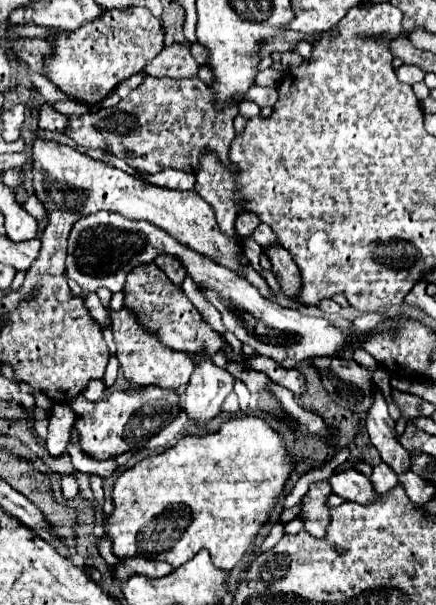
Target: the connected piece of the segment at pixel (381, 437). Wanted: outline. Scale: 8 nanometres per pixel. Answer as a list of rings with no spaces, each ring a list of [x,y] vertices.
[[[373,388],[373,404],[367,410],[367,432],[371,438],[371,444],[379,450],[385,464],[389,464],[397,474],[409,470],[409,458],[411,454],[399,444],[395,438],[395,422],[391,420],[387,412],[387,402],[381,390]]]

